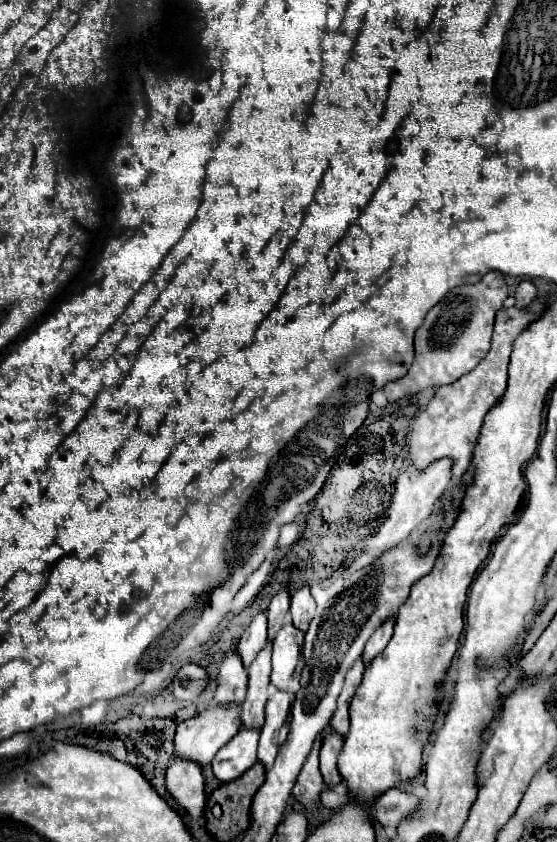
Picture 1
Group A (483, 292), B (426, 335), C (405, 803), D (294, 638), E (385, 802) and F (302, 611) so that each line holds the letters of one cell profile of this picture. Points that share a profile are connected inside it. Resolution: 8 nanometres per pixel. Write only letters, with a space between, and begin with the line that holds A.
A B
C E
D
F

